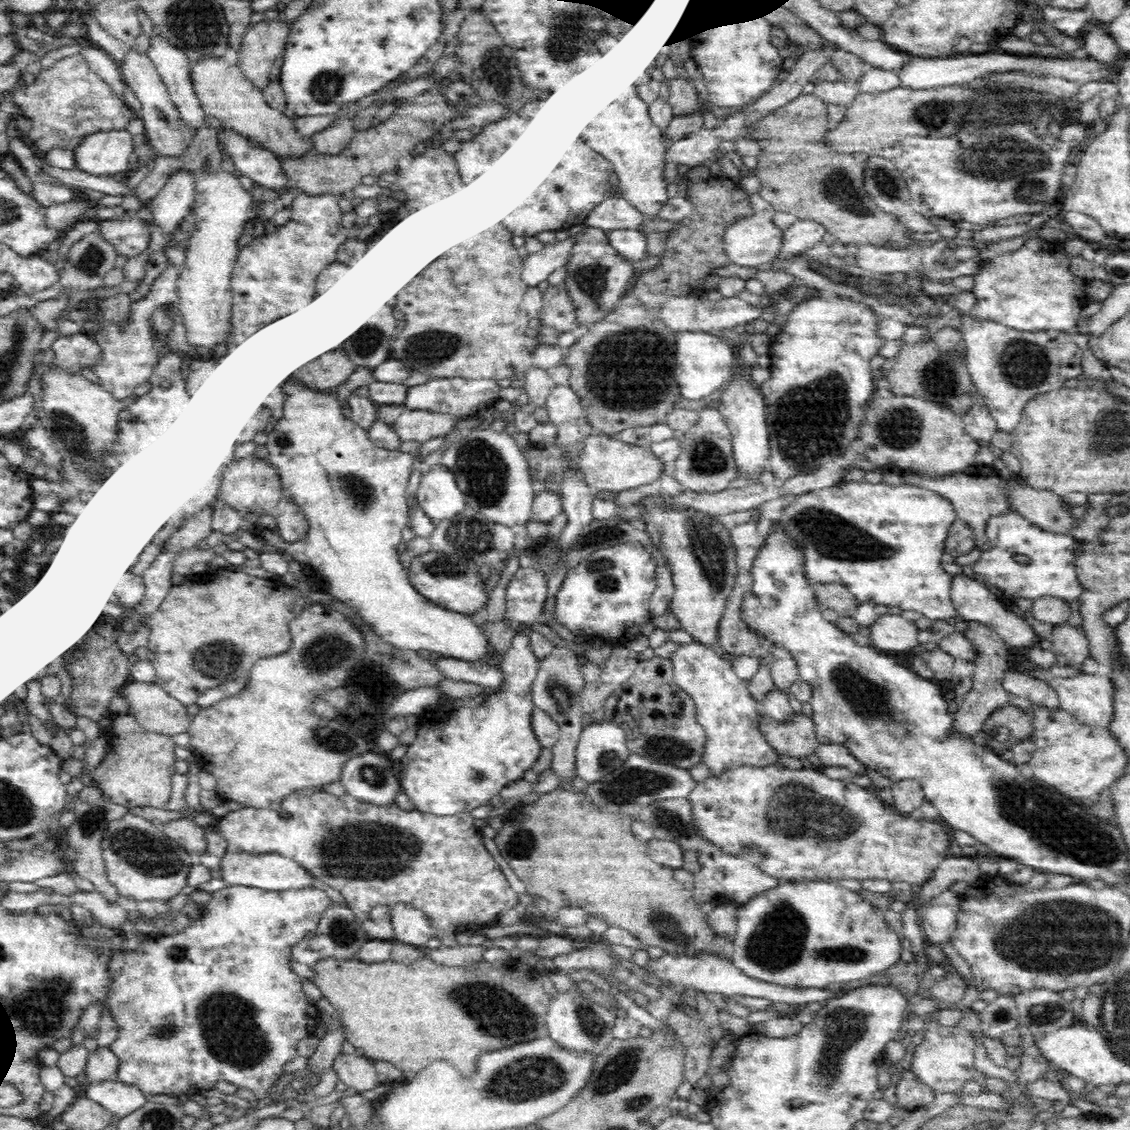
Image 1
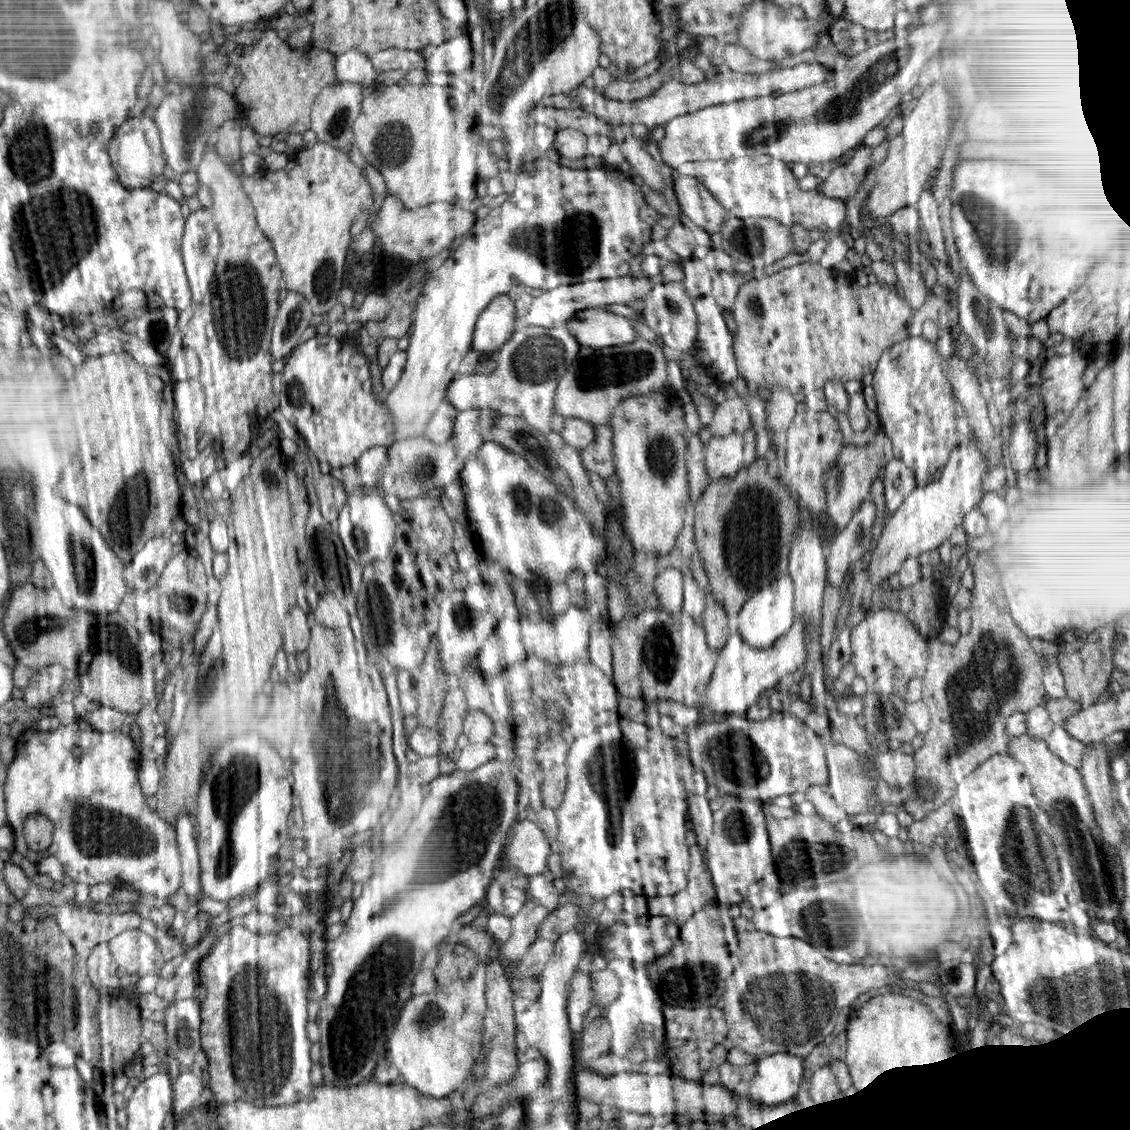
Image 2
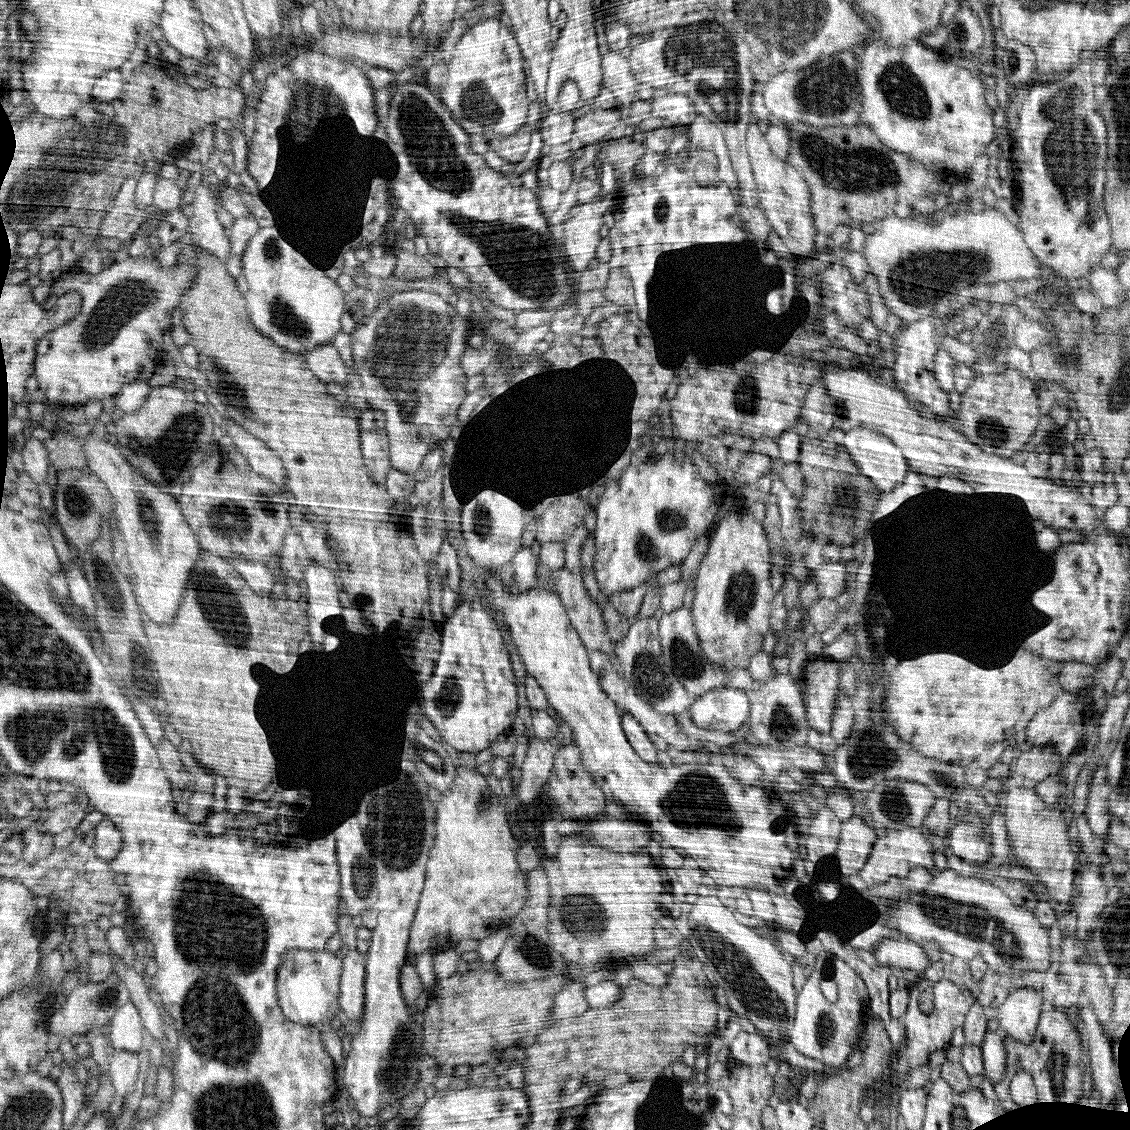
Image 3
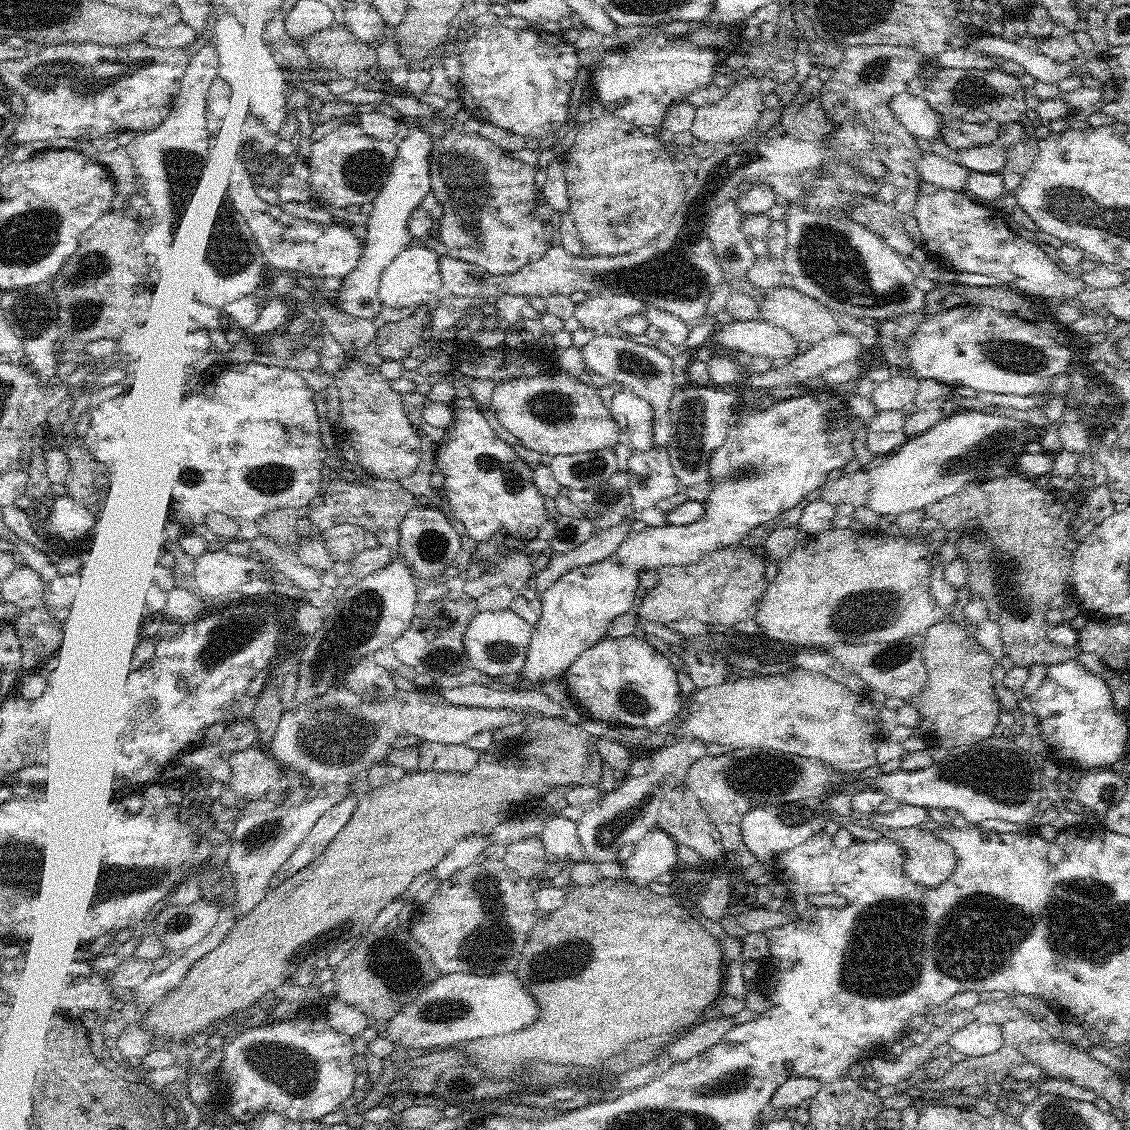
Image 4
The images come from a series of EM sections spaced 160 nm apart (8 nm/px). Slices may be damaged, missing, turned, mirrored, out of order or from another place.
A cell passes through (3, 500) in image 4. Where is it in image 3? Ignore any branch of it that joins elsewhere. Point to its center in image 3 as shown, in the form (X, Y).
(616, 75)

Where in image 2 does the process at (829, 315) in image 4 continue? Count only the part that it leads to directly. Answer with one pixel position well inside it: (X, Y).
(708, 214)

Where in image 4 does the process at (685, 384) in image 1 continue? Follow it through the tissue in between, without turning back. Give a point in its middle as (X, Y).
(415, 278)

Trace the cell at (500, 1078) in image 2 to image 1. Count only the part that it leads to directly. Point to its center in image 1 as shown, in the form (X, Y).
(1018, 685)

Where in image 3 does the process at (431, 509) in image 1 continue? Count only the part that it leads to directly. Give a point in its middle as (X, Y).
(724, 710)

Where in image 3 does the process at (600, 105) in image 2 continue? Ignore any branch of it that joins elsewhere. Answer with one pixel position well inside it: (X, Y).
(909, 955)

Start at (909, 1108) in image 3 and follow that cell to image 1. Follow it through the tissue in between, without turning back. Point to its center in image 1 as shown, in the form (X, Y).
(31, 275)

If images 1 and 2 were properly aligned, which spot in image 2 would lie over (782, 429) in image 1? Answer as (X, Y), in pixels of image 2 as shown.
(712, 729)

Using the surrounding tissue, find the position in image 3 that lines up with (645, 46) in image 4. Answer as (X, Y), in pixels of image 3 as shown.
(1102, 731)

